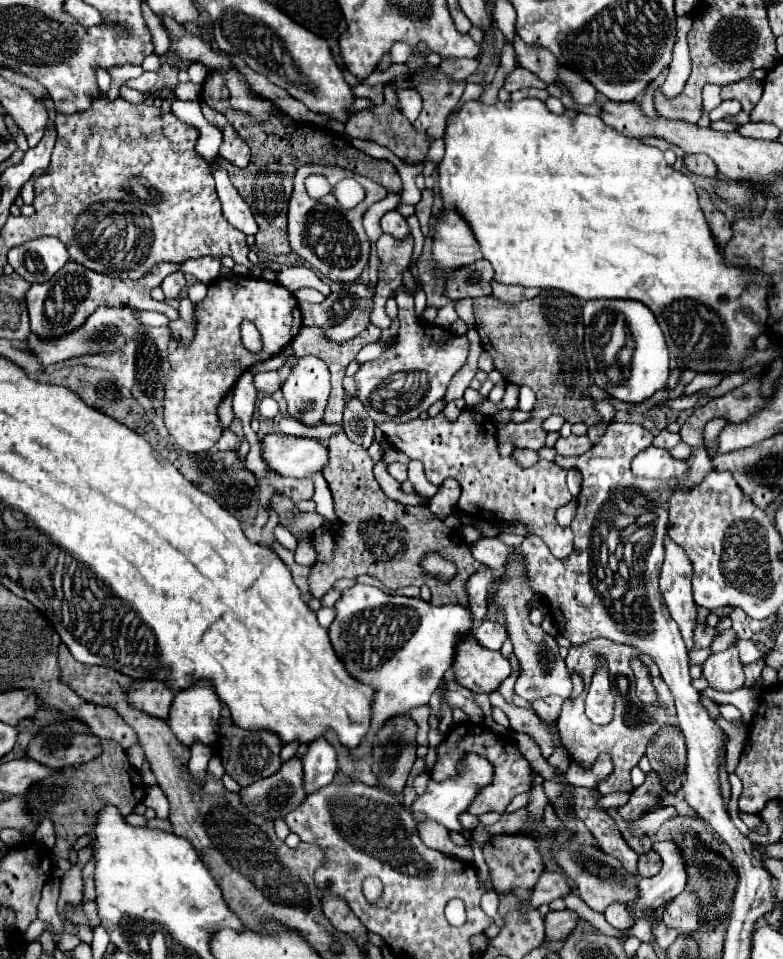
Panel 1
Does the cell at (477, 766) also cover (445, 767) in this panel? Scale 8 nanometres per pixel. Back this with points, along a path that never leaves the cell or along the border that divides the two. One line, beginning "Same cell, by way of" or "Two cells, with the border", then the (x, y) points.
Two cells, with the border (432, 780), (444, 781), (446, 778), (455, 778), (456, 766), (464, 760), (464, 756), (468, 752), (475, 752), (487, 757), (494, 765), (494, 777)

